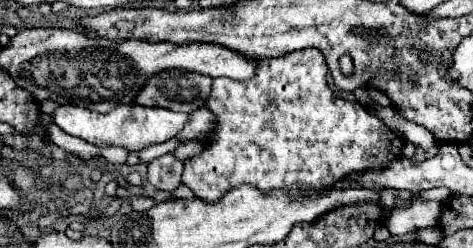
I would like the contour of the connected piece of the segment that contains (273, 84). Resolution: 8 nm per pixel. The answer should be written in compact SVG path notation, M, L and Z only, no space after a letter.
M297 50L297 52L291 52L283 58L271 58L271 60L261 60L257 66L255 66L255 76L251 80L229 80L229 78L215 78L213 80L213 86L211 86L211 94L205 102L205 108L211 110L211 114L215 116L215 126L211 130L211 142L207 142L203 146L203 150L199 154L195 154L193 158L185 160L185 172L183 172L183 184L189 186L197 198L201 198L203 202L217 202L221 200L231 188L235 186L241 186L241 184L251 184L255 188L259 188L263 194L269 194L273 188L291 188L291 186L307 186L307 188L313 188L313 190L329 190L335 186L335 182L347 178L349 174L355 174L355 172L365 172L365 170L383 170L387 168L393 160L401 158L403 154L403 146L405 142L399 140L399 136L389 128L385 126L383 120L379 120L373 112L367 110L367 106L359 104L359 102L350 102L341 97L333 96L331 88L327 86L327 66L325 66L325 58L319 50Z

